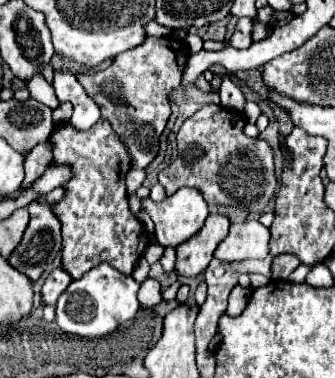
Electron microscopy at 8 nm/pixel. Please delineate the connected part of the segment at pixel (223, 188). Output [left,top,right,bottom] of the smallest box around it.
[159,104,277,212]

